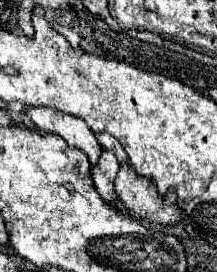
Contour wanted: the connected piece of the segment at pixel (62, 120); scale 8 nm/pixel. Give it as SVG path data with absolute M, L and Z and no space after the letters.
M26 107L24 113L32 119L32 123L40 129L40 131L50 131L54 135L60 135L68 147L78 147L82 149L90 163L96 165L98 157L100 157L100 145L94 137L94 133L90 131L90 127L72 115L66 115L58 109L52 107Z

